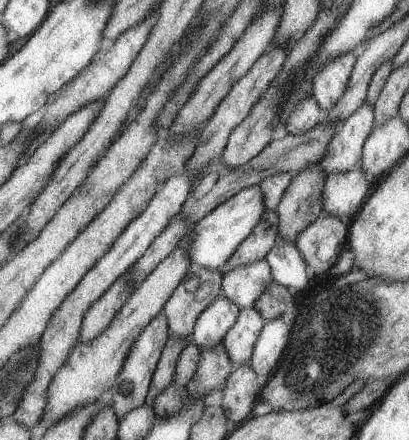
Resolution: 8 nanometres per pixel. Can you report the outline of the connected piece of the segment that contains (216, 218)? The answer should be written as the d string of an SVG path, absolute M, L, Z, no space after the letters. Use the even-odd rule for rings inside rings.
M260 184L236 193L236 196L215 208L194 226L196 234L192 236L192 242L188 248L188 256L192 264L222 270L223 266L234 256L236 250L242 246L242 242L248 236L252 236L256 226L260 226L266 210L268 208L264 202L264 192Z

